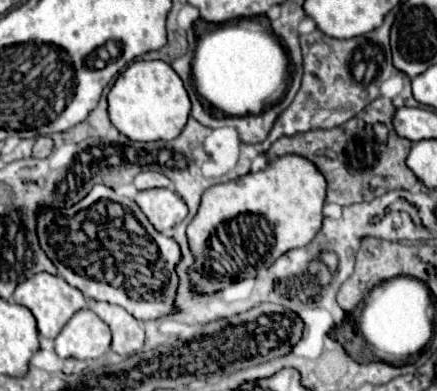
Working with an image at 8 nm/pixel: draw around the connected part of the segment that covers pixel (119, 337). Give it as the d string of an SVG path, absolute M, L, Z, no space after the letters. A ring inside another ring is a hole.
M91 300L91 310L111 328L111 334L113 334L111 350L113 352L121 356L129 356L143 348L145 330L141 322L135 320L131 314L127 314L121 306Z

